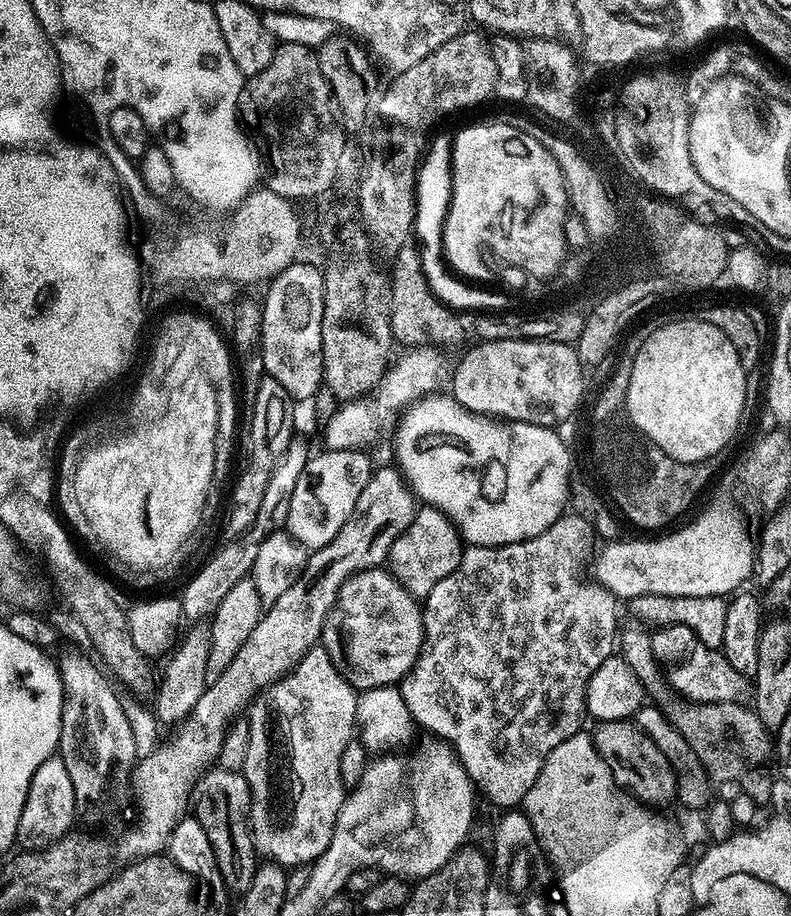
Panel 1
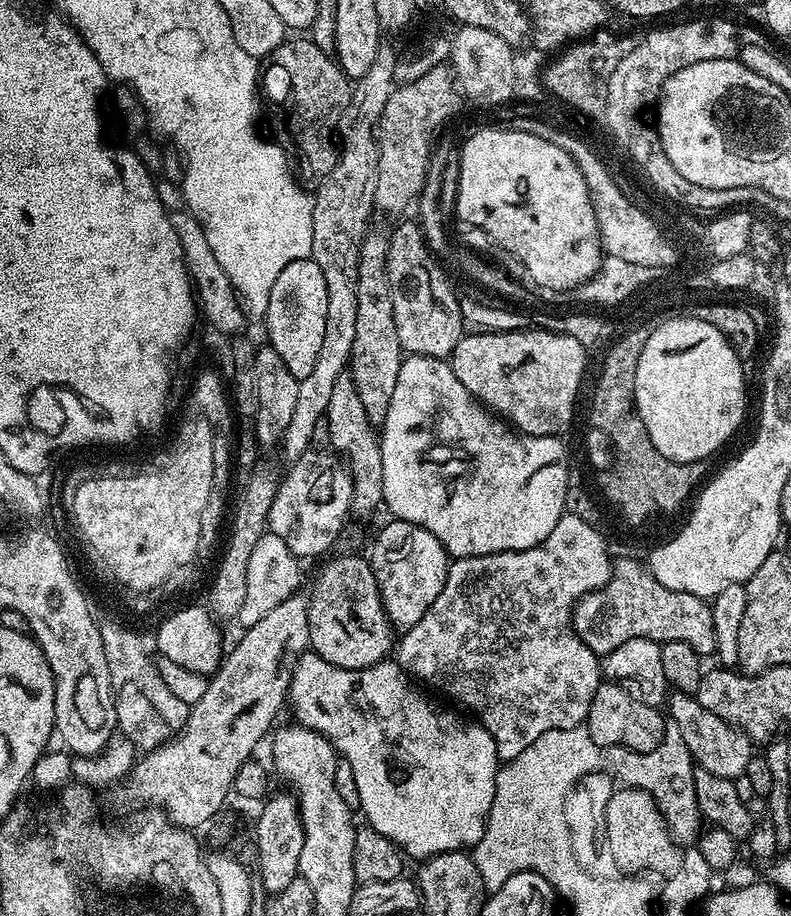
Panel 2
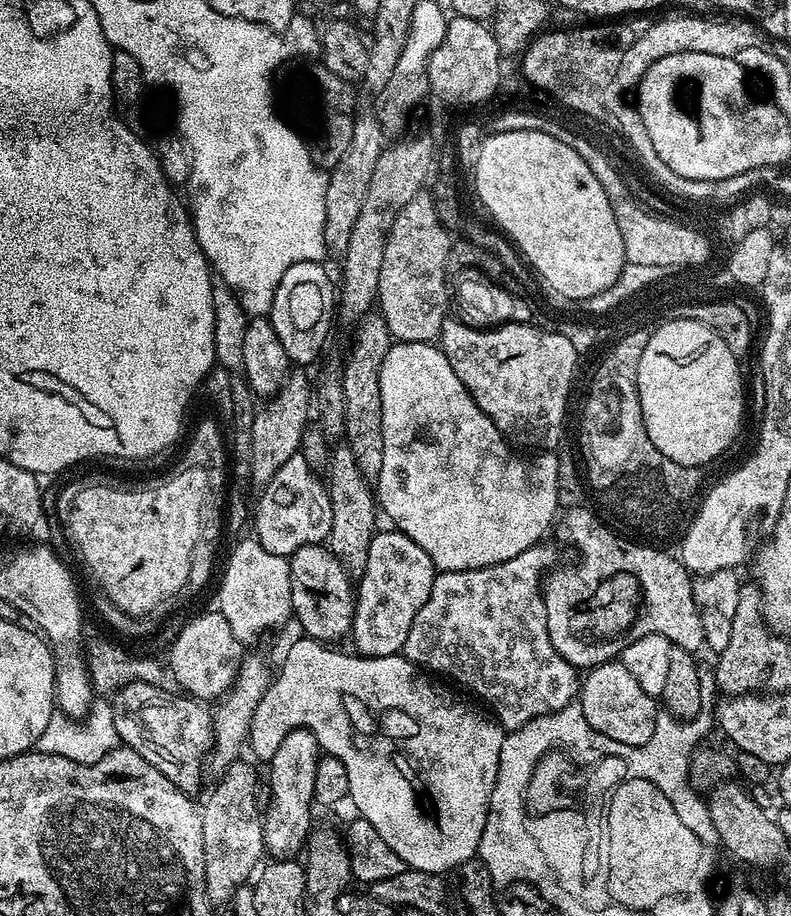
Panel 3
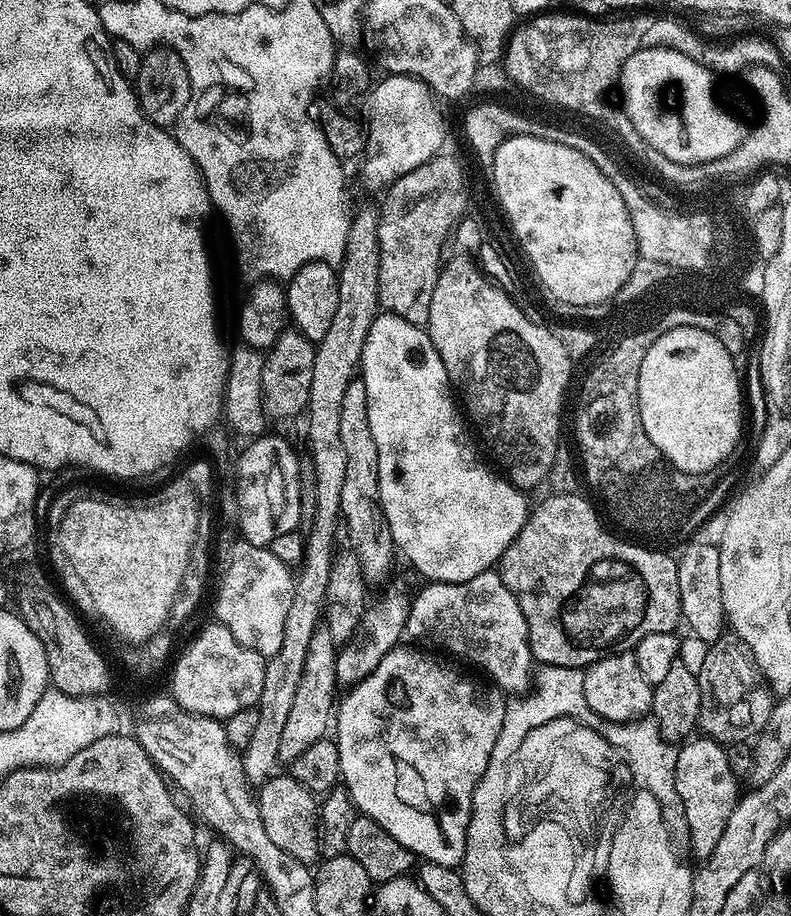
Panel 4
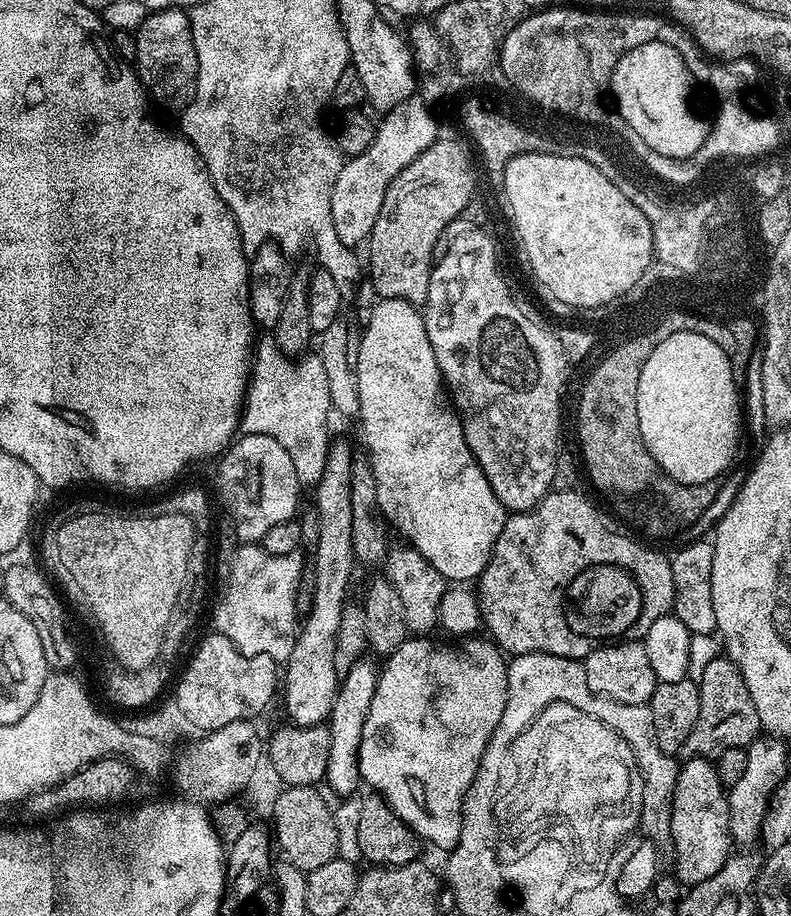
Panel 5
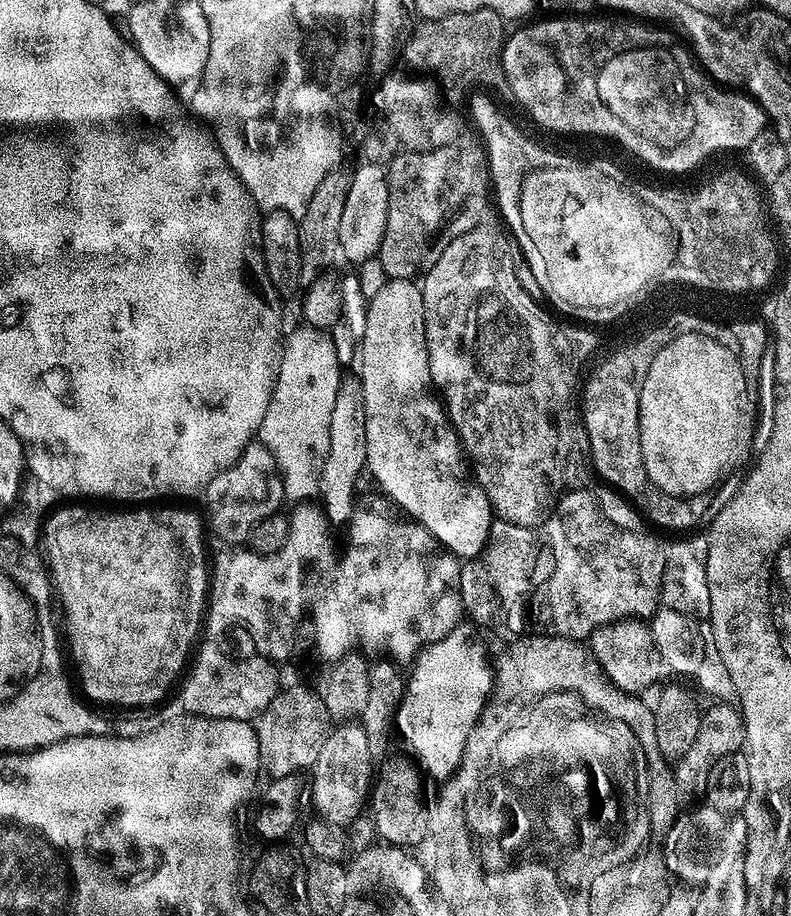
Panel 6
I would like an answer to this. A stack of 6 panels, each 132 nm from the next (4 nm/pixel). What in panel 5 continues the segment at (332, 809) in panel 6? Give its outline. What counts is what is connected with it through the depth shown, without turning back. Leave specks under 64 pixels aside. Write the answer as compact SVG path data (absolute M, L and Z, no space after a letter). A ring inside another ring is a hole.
M361 658L354 662L343 673L340 686L336 690L336 701L332 707L332 715L327 721L330 730L330 762L326 762L324 780L340 798L353 795L361 787L360 778L360 743L362 742L362 726L366 722L366 714L370 710L370 702L374 702L374 690L378 675L378 664L375 659Z

